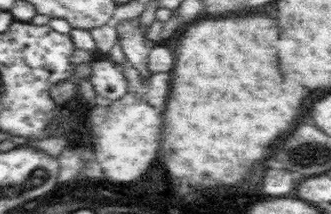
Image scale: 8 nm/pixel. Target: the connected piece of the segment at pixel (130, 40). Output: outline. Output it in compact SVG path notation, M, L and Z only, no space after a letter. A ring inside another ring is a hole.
M136 19L123 23L119 27L119 32L122 51L129 56L135 69L139 69L141 83L147 83L153 77L153 71L149 71L149 65L147 65L147 55L152 49L151 44L145 42L143 37L145 34L136 27Z

